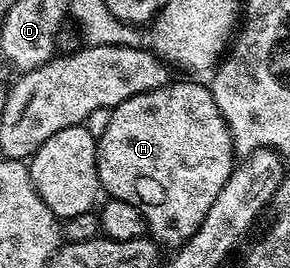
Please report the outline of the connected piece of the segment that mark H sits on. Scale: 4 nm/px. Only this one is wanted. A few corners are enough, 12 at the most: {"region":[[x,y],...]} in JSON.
{"region":[[169,81],[111,110],[101,188],[161,248],[232,175],[211,90]]}

